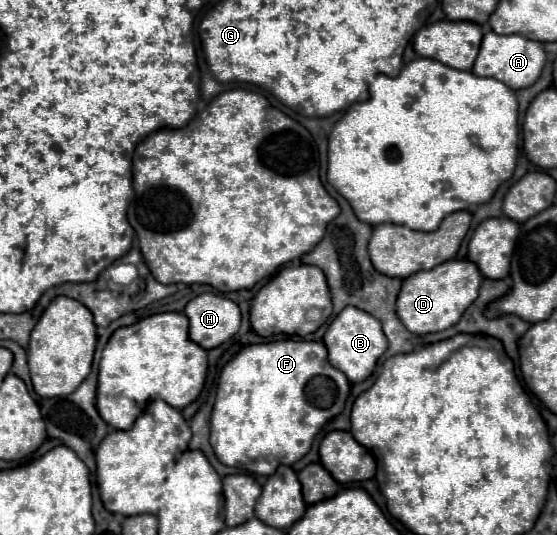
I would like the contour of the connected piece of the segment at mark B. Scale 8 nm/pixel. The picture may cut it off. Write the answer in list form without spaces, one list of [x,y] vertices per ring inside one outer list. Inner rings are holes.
[[[347,306],[327,328],[323,342],[329,350],[329,362],[331,366],[335,366],[337,370],[341,370],[351,384],[355,382],[363,382],[365,378],[371,376],[379,356],[387,350],[387,338],[379,326],[379,320],[373,318],[371,314],[355,308],[355,306]]]

